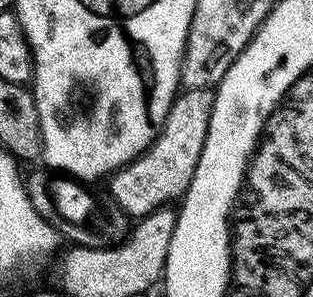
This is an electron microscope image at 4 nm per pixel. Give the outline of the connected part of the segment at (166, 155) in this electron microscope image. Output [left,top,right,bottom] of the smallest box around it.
[107,89,212,220]

